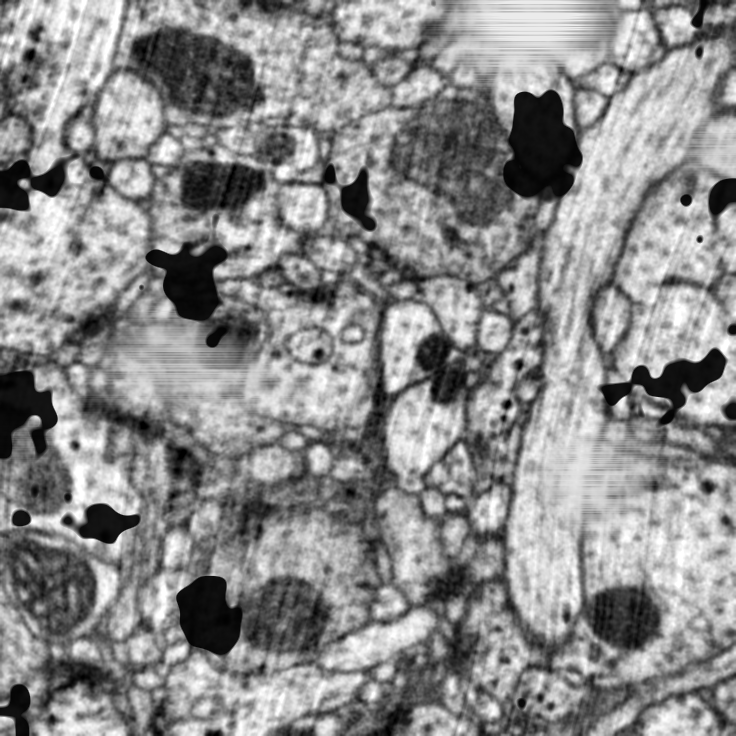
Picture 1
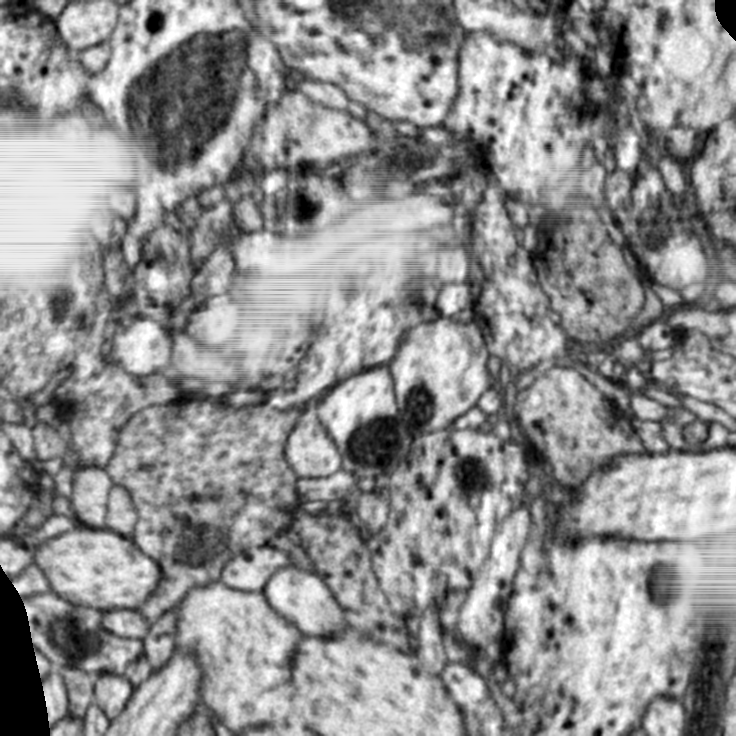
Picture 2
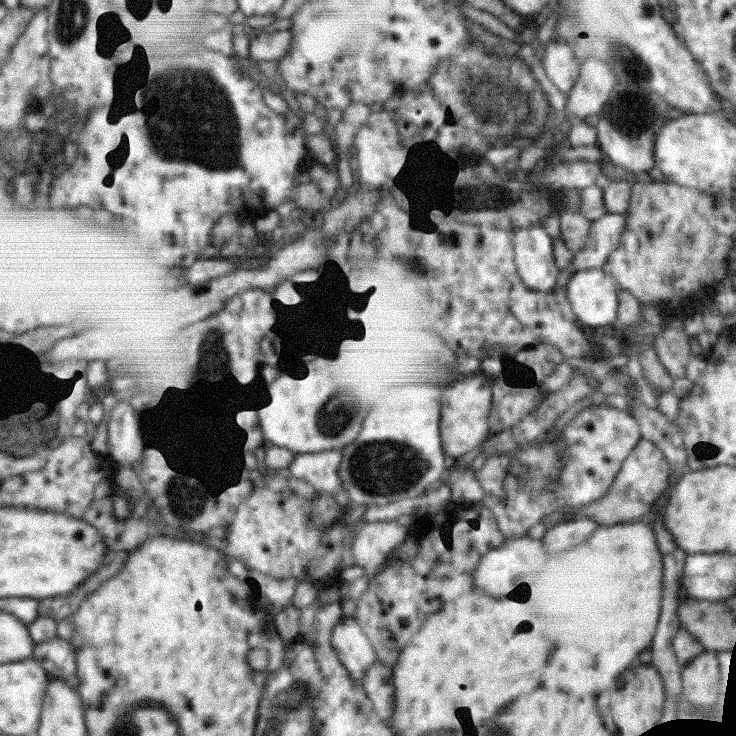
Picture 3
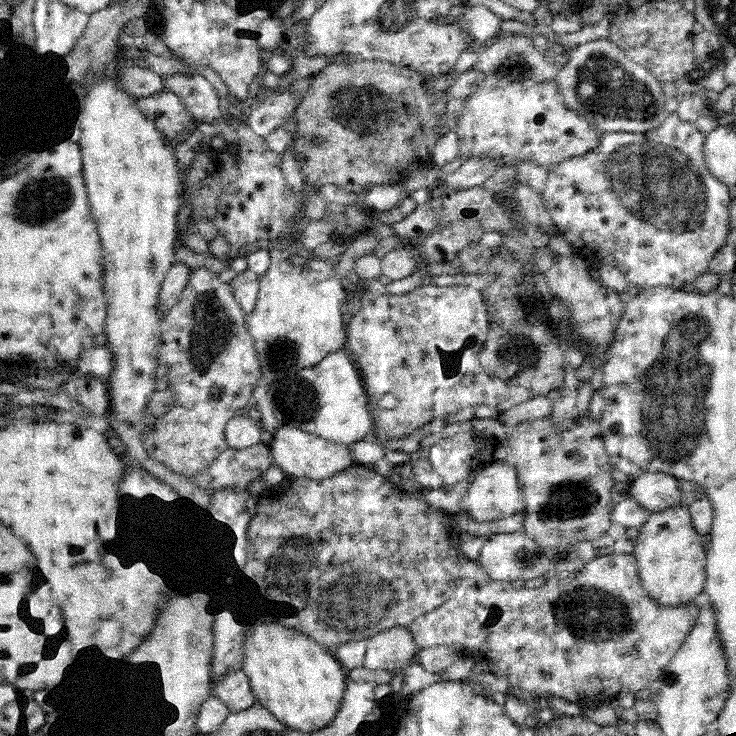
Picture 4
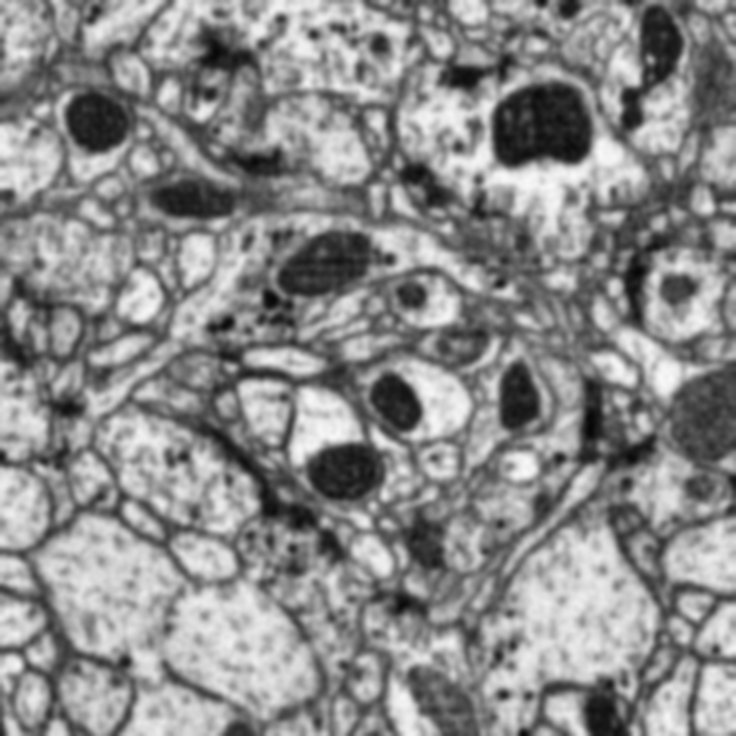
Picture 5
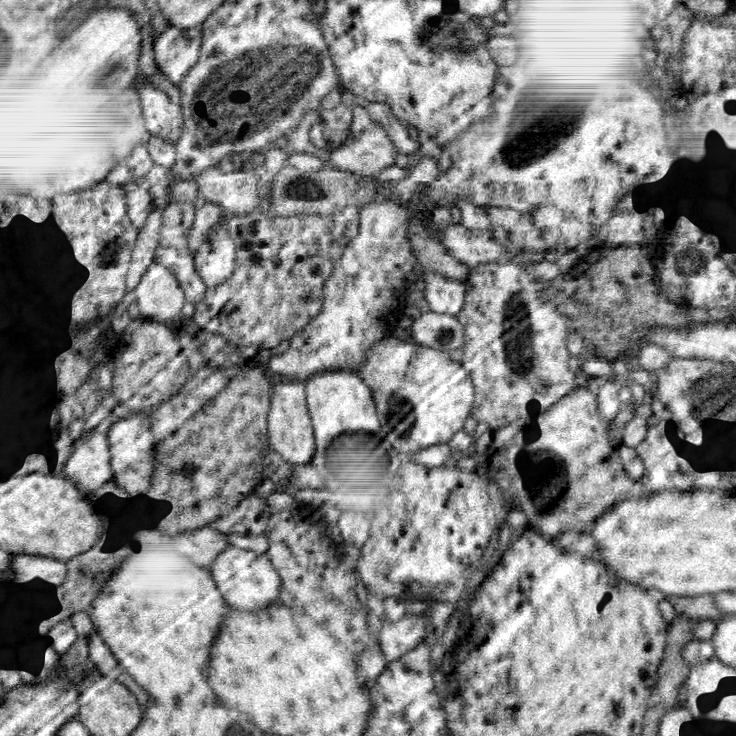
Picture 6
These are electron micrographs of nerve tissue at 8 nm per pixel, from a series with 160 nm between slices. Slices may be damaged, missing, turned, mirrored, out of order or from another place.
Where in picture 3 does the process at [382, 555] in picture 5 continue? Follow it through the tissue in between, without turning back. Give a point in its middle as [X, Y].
[372, 545]

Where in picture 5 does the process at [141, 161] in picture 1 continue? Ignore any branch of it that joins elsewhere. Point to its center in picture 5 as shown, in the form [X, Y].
[130, 71]

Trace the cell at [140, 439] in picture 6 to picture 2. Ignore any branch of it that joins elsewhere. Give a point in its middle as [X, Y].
[123, 514]

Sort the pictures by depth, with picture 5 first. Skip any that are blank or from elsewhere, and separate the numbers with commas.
5, 3, 6, 2, 4, 1

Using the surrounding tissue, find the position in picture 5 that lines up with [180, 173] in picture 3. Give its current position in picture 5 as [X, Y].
[555, 173]

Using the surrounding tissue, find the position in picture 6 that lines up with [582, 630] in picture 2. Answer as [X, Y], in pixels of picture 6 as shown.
[533, 664]

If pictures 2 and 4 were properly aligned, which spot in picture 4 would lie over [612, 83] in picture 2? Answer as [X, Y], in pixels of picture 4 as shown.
[524, 16]

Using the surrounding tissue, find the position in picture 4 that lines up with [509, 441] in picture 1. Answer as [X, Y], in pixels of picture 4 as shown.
[190, 327]

